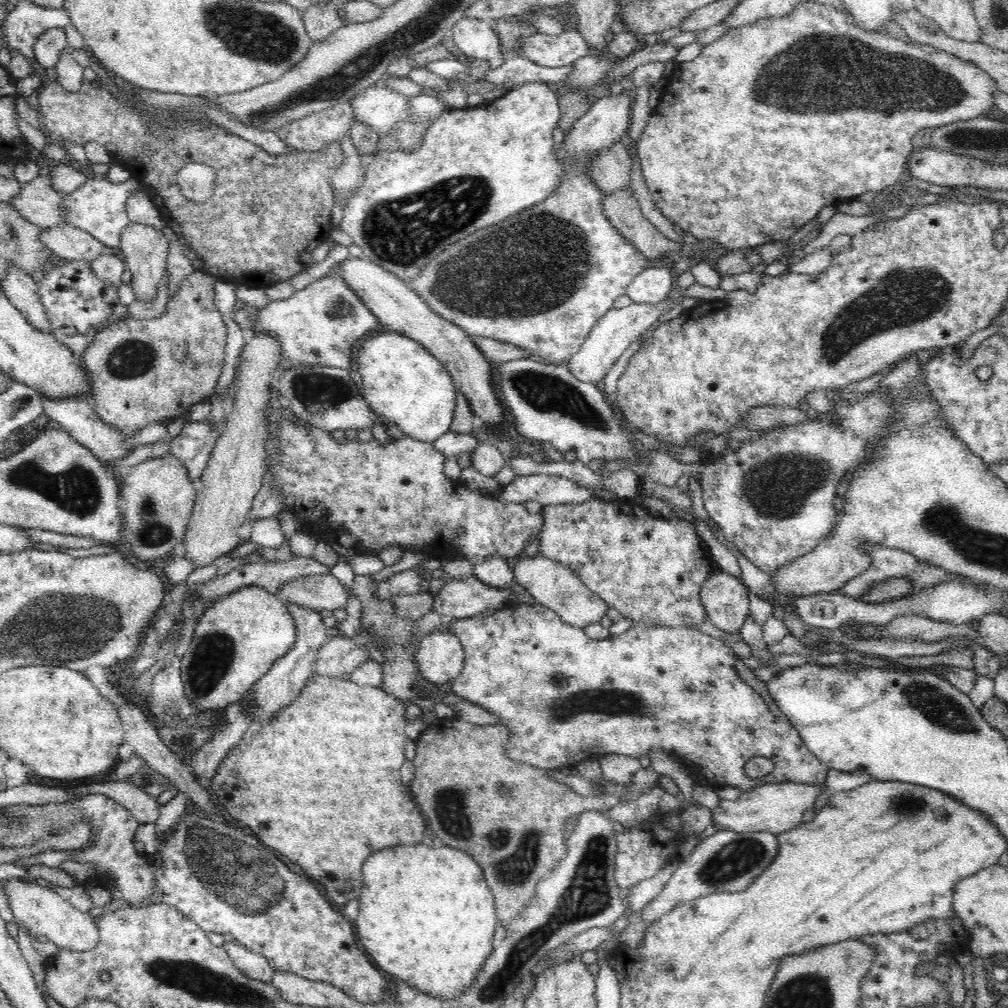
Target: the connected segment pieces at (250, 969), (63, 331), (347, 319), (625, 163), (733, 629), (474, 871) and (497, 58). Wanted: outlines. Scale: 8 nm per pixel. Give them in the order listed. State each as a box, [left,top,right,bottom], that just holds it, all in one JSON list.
[[223,937,275,983],[36,261,119,341],[249,272,379,374],[589,142,632,196],[700,571,750,633],[354,844,499,1000],[451,16,505,69]]

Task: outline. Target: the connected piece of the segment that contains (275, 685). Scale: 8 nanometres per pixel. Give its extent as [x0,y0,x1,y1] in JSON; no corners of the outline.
[240,603,329,722]

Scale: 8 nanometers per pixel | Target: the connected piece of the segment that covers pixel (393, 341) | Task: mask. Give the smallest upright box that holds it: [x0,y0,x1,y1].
[357,333,458,443]

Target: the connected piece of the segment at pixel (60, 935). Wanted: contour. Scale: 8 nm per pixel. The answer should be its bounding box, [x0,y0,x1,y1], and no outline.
[2,879,100,952]

